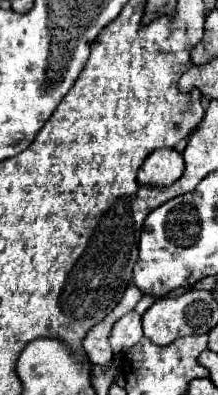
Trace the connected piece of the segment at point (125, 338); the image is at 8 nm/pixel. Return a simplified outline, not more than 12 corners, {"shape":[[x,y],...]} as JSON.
{"shape":[[129,311],[113,325],[114,354],[129,351],[141,337],[141,315]]}

